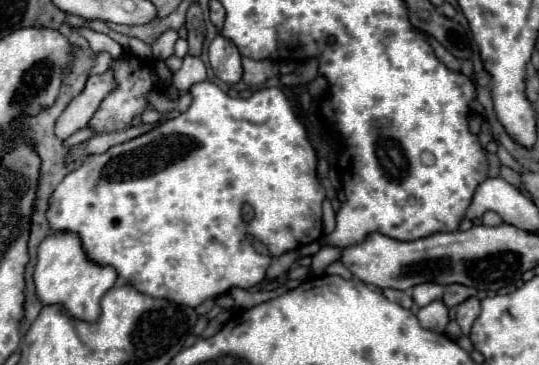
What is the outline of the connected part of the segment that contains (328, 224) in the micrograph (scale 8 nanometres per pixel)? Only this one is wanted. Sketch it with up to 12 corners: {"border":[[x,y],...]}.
{"border":[[329,199],[322,205],[322,224],[325,234],[336,225],[336,213]]}

